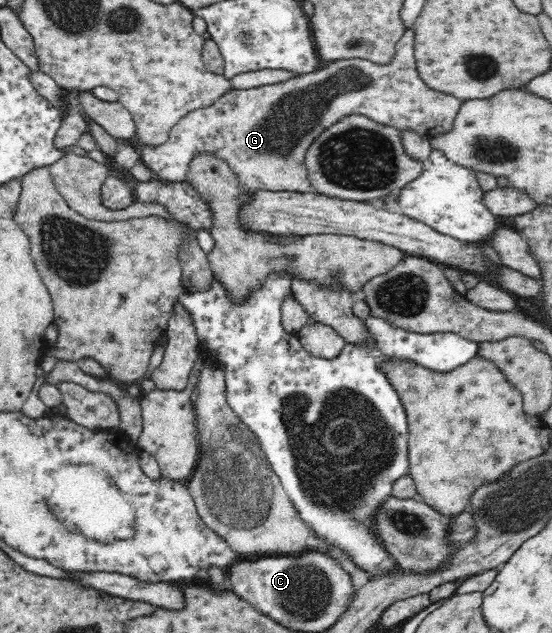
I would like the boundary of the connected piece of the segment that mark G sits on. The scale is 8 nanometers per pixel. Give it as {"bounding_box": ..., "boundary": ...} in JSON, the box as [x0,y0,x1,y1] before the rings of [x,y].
{"bounding_box":[133,29,462,193],"boundary":[[[406,29],[396,46],[391,62],[379,65],[365,59],[341,59],[324,64],[316,72],[298,75],[285,82],[263,84],[247,90],[228,90],[211,106],[193,110],[181,117],[170,130],[167,142],[161,146],[145,146],[133,134],[133,144],[141,155],[141,161],[148,166],[154,177],[165,181],[186,180],[191,159],[200,152],[213,151],[235,171],[239,183],[254,191],[306,193],[313,188],[308,180],[304,165],[305,151],[328,126],[350,114],[363,114],[377,123],[393,126],[399,130],[412,130],[428,139],[437,133],[451,130],[455,117],[462,105],[455,95],[437,91],[427,86],[420,78],[414,57],[415,33]]]}

